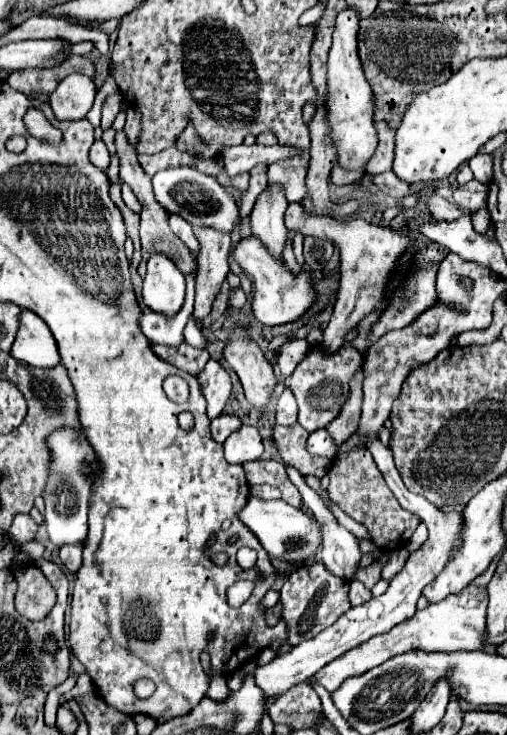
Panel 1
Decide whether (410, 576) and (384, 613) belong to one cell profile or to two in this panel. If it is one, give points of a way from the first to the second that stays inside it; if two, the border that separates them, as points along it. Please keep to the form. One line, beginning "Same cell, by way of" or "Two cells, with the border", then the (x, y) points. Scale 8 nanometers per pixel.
Same cell, by way of (394, 594)

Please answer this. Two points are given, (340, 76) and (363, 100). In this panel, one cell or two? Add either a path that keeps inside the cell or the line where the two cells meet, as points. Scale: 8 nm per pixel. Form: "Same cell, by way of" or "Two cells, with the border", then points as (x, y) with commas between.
Same cell, by way of (349, 88)

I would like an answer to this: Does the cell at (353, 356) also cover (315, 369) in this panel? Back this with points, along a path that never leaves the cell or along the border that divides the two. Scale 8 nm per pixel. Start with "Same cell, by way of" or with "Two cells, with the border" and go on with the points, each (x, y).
Same cell, by way of (352, 366), (330, 368), (317, 366)

